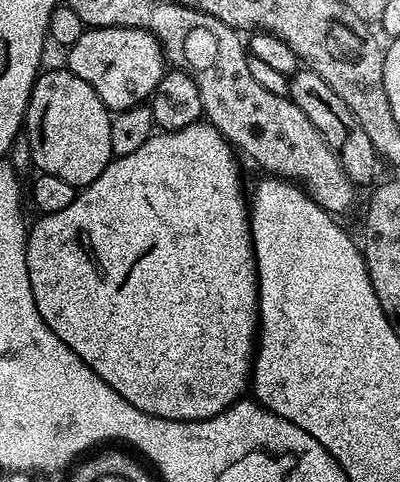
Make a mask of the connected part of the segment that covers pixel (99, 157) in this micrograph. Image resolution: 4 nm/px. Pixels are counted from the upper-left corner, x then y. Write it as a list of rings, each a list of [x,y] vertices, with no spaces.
[[[67,67],[60,69],[45,68],[40,76],[36,78],[28,112],[24,115],[26,134],[32,152],[32,164],[40,173],[58,175],[58,179],[66,179],[66,183],[77,187],[83,187],[94,183],[98,175],[107,167],[113,159],[113,151],[110,147],[110,127],[112,126],[113,114],[98,99],[94,87],[78,79]]]

